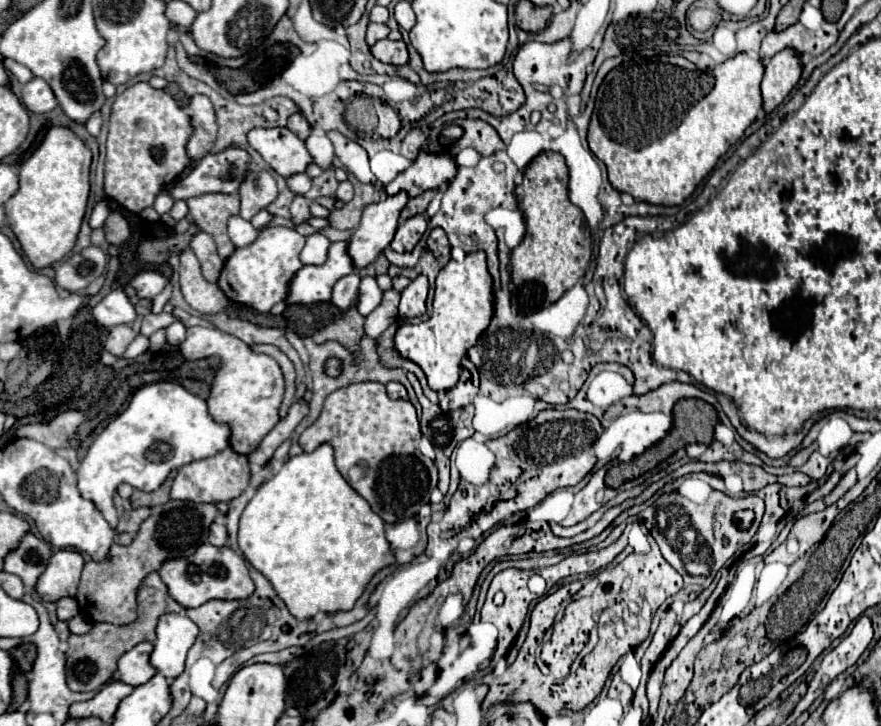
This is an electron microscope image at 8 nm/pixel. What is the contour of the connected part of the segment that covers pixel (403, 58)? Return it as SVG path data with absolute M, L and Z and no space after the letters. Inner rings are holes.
M383 38L383 40L377 40L373 46L371 46L371 52L377 60L381 60L383 64L391 64L391 66L401 66L401 64L407 64L409 62L409 56L407 56L407 46L403 40L389 40L389 38Z

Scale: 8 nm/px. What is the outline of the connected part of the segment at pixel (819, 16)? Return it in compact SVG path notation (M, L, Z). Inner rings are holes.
M808 2L805 3L803 11L800 14L799 21L810 30L817 30L824 22L824 16L820 8L813 7ZM802 20L802 21L801 21ZM815 20L815 24L807 24Z

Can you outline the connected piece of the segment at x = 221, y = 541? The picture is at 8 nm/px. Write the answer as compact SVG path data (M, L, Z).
M219 516L211 528L209 528L209 542L213 546L225 546L225 540L227 540L227 530L225 530L225 518Z

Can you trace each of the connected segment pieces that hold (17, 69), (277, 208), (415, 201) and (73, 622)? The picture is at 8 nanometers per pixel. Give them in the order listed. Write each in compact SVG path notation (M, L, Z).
M5 60L3 64L5 64L5 68L7 68L7 70L9 70L21 84L25 84L25 82L31 78L29 70L27 70L23 64L17 64L15 60Z
M283 186L283 196L279 196L271 206L267 206L267 212L269 212L269 214L273 214L273 216L291 218L291 214L289 214L289 206L291 206L293 196L295 196L295 194L293 194L287 186Z
M437 188L427 190L427 192L423 192L423 194L415 196L415 198L409 198L407 206L405 206L403 212L401 212L401 220L407 220L407 218L411 218L411 216L415 216L415 214L425 214L425 210L427 210L427 206L429 206L429 202L431 202L431 198L433 198L435 194L437 194Z
M75 616L75 618L69 620L69 630L73 634L85 634L85 632L91 630L91 622L87 618L83 618L83 616Z

